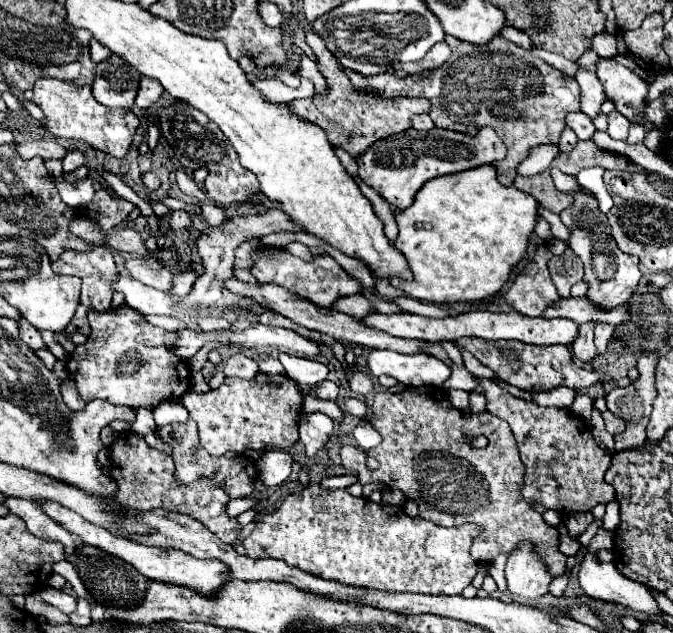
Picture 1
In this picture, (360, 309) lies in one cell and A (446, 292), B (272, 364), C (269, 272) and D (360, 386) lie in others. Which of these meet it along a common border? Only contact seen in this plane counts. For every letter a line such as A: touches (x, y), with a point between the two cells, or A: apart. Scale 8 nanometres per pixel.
A: apart
B: apart
C: touches (343, 296)
D: apart

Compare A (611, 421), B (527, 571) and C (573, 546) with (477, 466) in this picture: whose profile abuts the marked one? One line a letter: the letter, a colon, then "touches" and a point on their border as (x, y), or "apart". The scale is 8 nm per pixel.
A: apart
B: touches (536, 556)
C: touches (558, 544)

